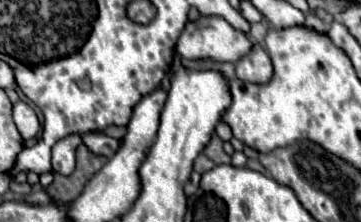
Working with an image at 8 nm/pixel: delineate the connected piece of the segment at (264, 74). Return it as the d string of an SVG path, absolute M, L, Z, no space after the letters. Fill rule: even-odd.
M253 43L251 51L235 63L235 73L241 81L249 83L267 83L271 79L271 59L261 43Z

